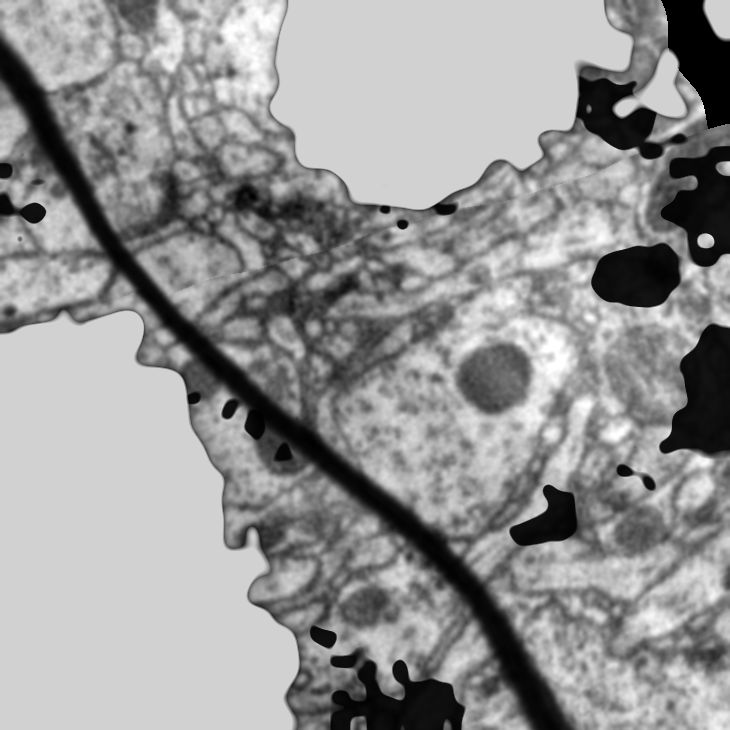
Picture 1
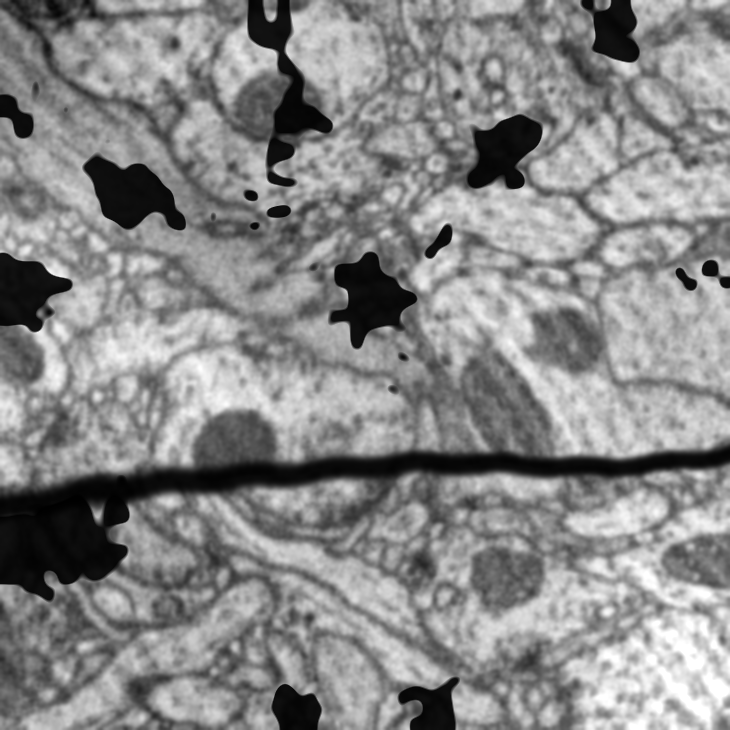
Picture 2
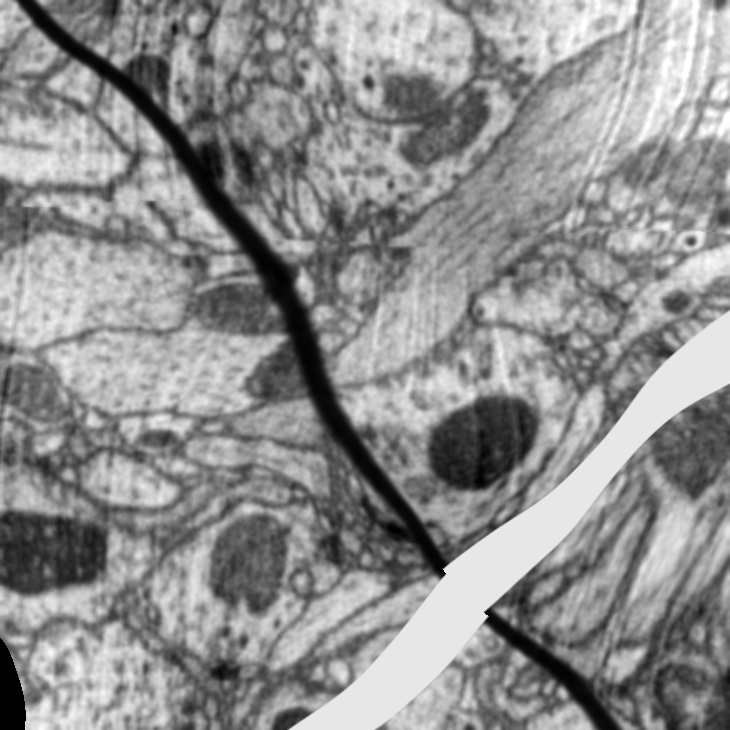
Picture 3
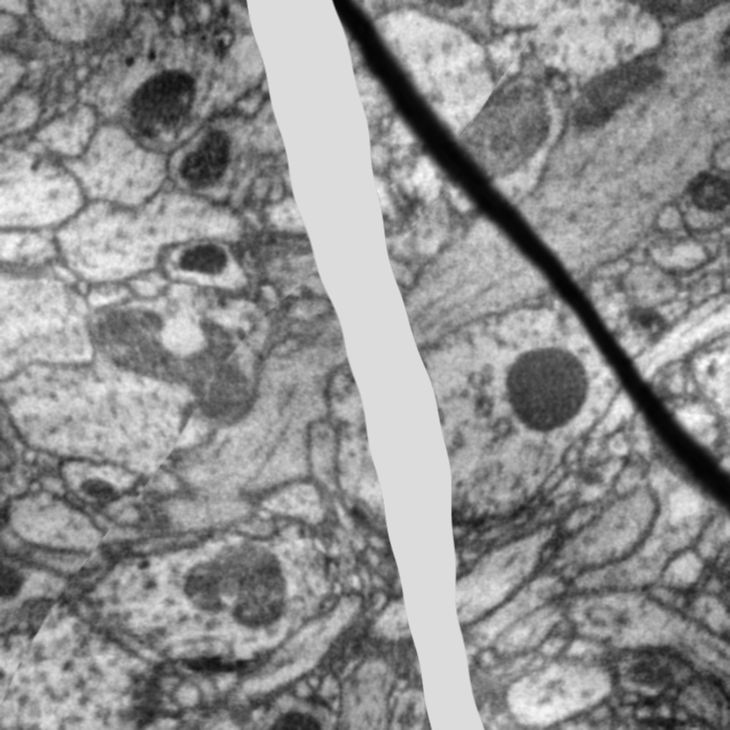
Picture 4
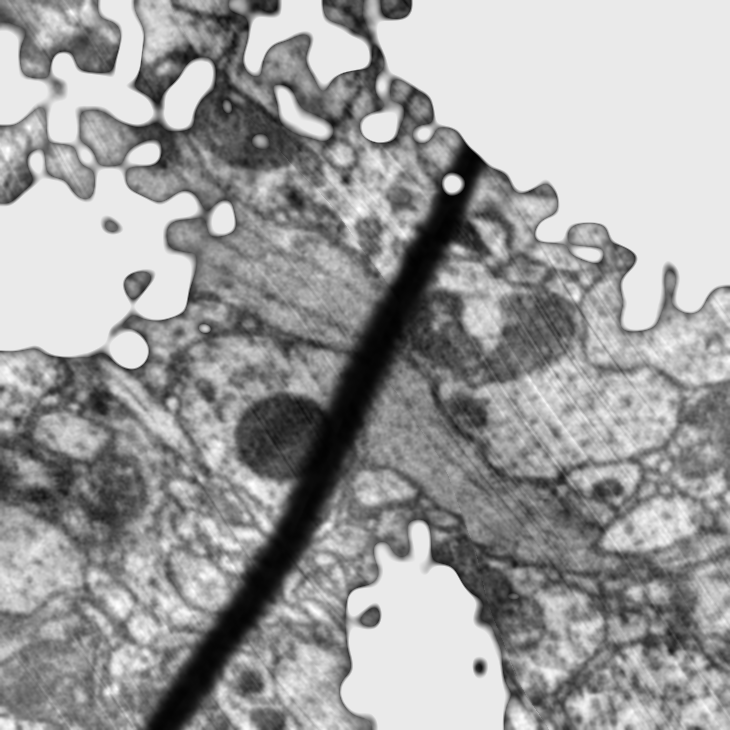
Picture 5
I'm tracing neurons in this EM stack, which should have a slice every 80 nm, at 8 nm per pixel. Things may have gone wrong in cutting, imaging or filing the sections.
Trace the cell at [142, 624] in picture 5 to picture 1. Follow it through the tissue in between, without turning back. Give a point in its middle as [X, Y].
[693, 494]

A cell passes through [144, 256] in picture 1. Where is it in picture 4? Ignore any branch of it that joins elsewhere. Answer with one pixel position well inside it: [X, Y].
[103, 245]

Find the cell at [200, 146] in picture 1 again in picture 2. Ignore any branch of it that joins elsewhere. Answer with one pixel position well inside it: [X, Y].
[431, 110]

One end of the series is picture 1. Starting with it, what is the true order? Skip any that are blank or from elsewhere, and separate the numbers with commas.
1, 2, 3, 4, 5

